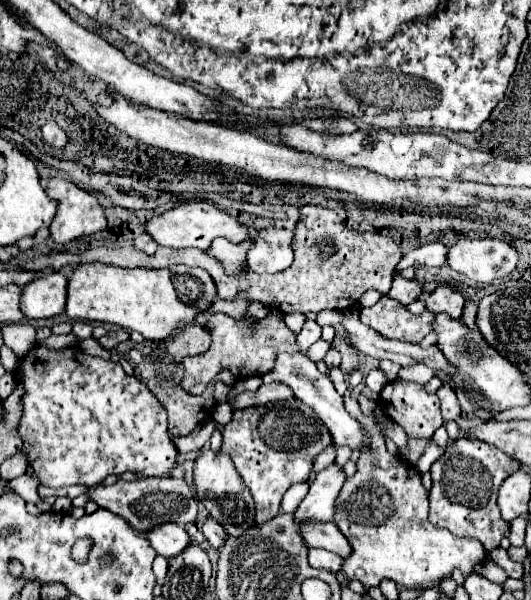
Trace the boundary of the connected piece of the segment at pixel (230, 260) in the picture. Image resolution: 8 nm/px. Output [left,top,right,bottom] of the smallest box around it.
[208,238,251,274]

